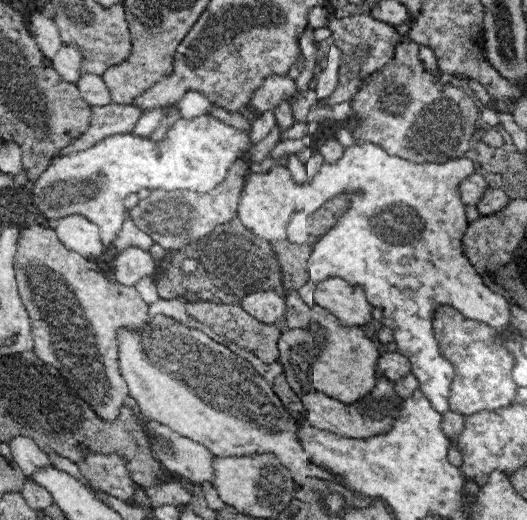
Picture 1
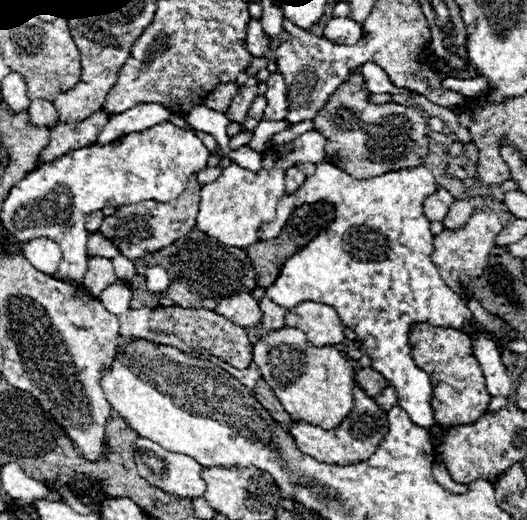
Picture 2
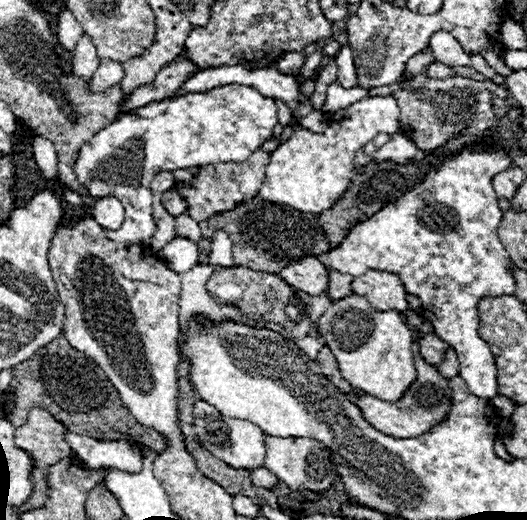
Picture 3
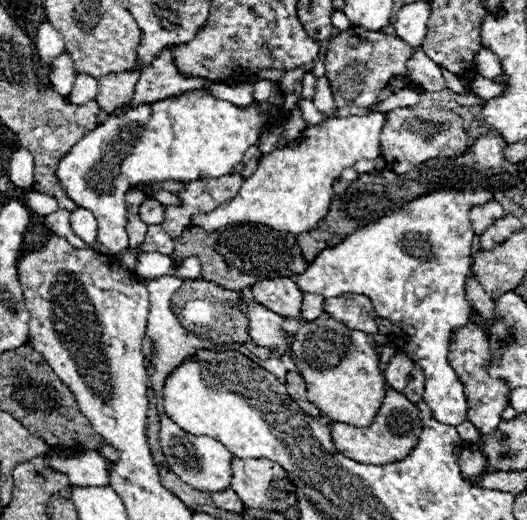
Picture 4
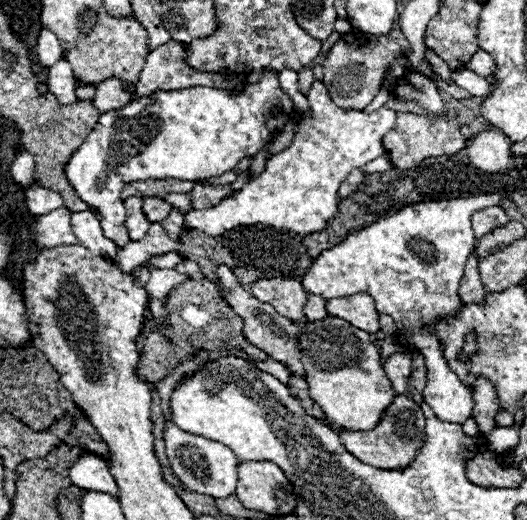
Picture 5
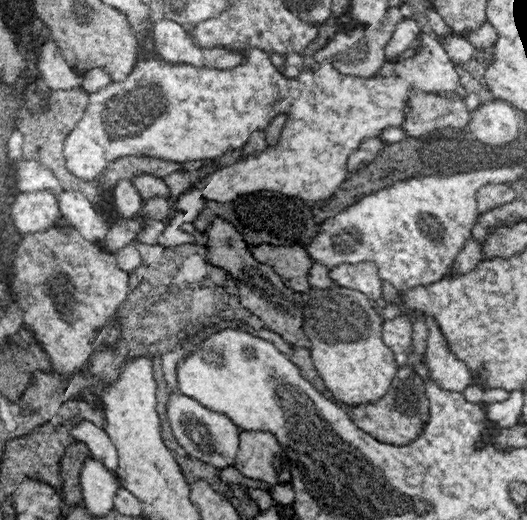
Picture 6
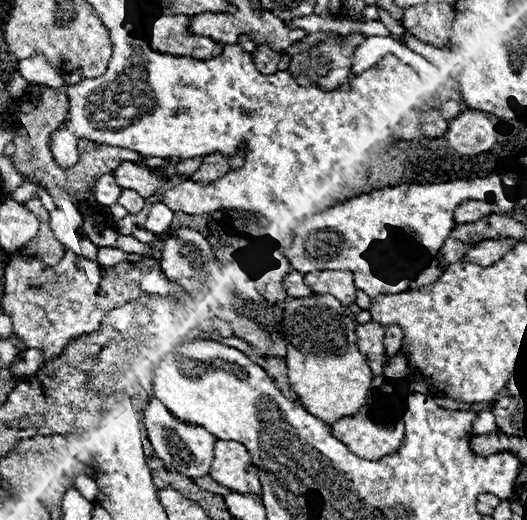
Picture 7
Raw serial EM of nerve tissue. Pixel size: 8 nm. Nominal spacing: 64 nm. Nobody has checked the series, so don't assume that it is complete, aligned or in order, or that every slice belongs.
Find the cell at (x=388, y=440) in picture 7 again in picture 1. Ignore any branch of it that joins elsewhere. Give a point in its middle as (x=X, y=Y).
(x=373, y=414)

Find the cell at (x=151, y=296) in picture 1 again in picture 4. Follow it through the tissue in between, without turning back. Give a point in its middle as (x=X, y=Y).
(x=150, y=266)

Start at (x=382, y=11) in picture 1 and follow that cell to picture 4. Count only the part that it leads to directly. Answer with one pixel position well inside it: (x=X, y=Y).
(x=410, y=25)

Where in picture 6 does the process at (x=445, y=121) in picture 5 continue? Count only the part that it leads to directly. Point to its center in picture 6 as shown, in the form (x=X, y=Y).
(x=427, y=111)

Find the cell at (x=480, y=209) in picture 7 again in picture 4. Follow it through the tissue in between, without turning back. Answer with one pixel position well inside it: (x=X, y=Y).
(x=481, y=217)

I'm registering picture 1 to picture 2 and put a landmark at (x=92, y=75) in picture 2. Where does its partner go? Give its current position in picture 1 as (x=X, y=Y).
(x=143, y=60)

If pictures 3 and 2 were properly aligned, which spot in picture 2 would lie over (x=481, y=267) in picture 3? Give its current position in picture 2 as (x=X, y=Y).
(x=418, y=294)

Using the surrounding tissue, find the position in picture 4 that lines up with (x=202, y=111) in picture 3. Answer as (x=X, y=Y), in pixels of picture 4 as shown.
(x=179, y=125)

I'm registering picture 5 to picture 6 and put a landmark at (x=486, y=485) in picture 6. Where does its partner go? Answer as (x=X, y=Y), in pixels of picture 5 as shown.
(x=491, y=513)

